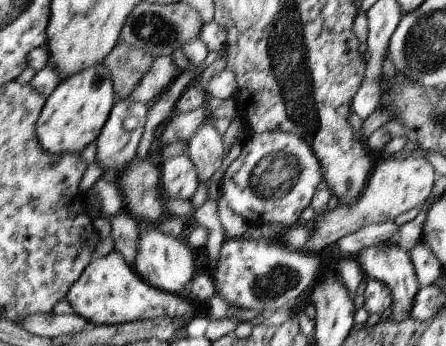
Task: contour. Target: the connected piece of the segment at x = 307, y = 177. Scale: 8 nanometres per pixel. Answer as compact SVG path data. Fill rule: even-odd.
M279 130L264 134L251 133L244 141L241 154L231 162L219 183L221 196L226 197L229 207L242 215L249 225L259 228L262 224L280 224L287 230L296 226L301 212L310 205L322 180L321 163L313 147L300 136Z

